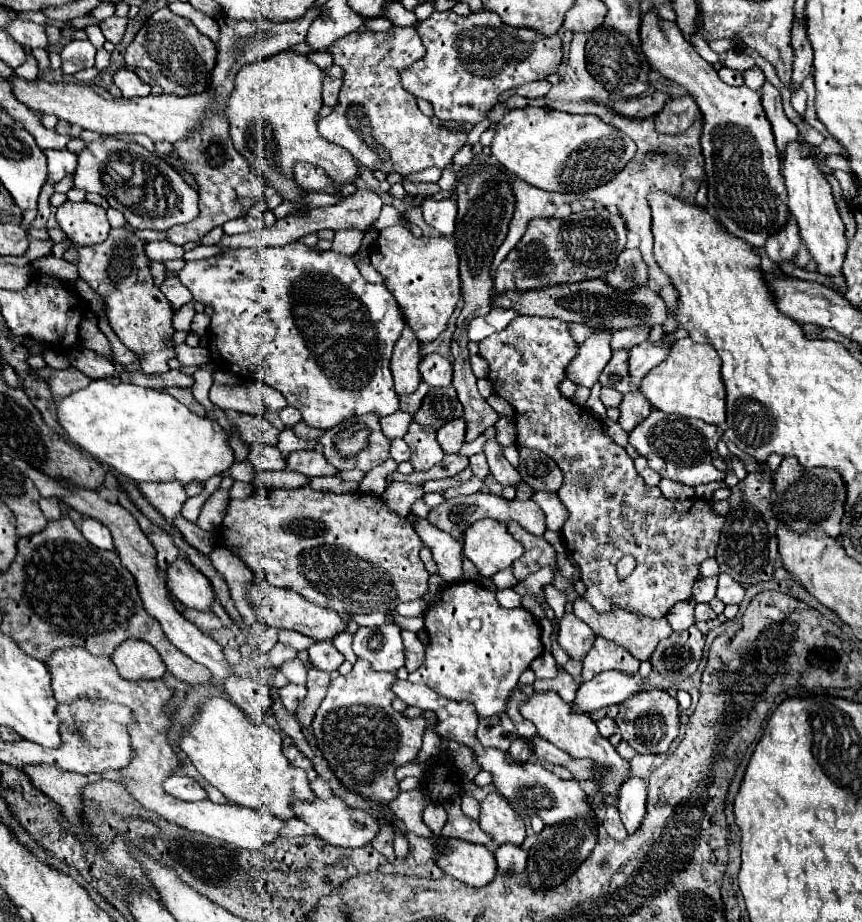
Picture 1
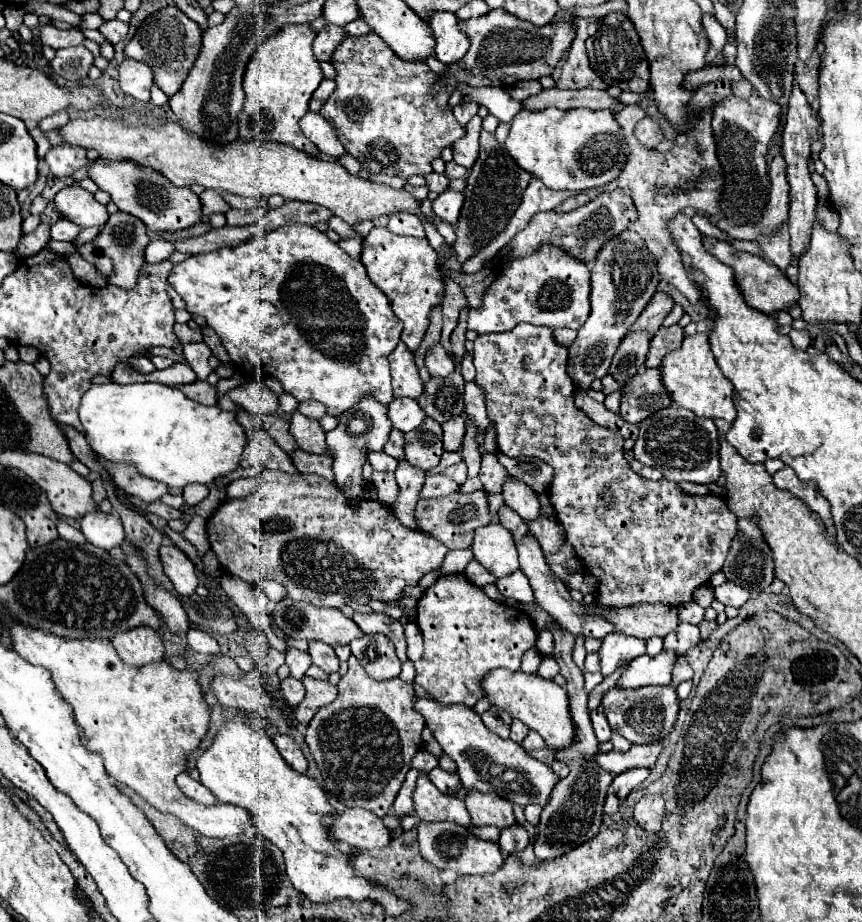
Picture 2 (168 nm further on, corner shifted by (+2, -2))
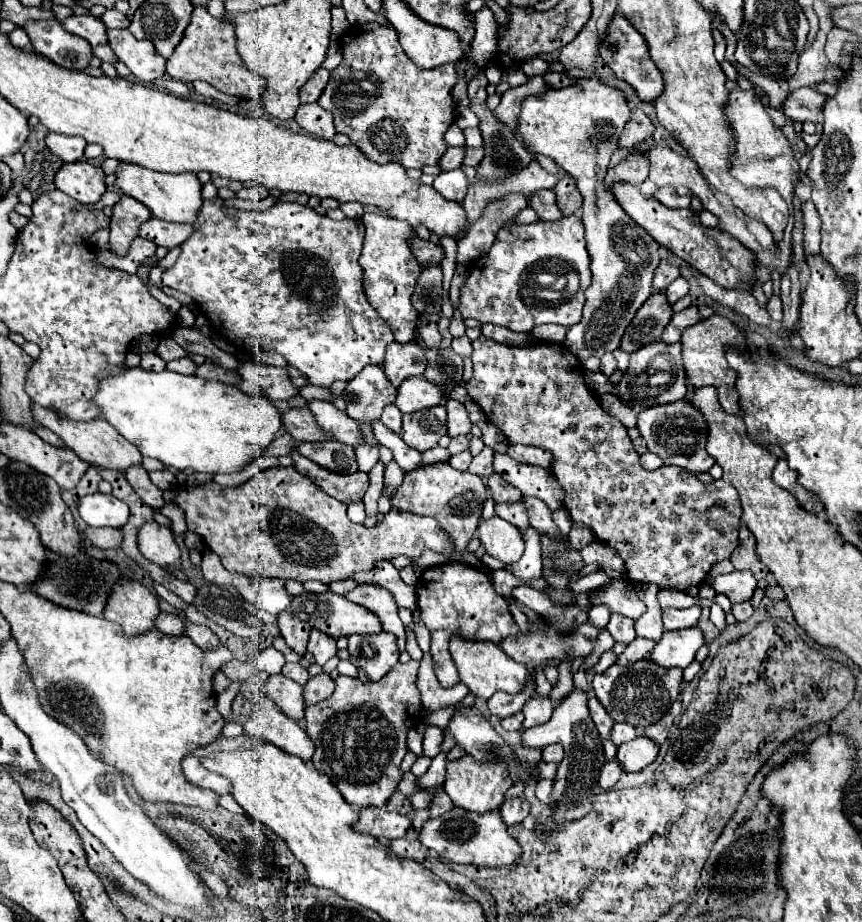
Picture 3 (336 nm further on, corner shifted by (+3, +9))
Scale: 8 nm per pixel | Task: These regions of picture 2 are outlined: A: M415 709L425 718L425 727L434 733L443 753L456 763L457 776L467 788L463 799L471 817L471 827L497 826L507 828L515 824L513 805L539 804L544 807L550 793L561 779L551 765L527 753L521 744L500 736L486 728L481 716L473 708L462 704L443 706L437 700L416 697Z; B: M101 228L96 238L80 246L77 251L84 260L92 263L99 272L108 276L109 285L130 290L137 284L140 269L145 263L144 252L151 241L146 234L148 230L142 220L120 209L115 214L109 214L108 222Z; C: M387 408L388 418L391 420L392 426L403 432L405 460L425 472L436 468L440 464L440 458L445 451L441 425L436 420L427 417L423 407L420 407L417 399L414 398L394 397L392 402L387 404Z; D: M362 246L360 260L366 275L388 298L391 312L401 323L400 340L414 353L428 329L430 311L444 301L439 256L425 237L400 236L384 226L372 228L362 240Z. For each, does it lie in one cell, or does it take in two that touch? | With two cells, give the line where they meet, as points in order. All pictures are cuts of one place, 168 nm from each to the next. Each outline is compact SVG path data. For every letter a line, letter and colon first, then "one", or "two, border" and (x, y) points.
A: two, border (467, 789), (475, 787), (479, 791), (493, 791), (512, 803)
B: one
C: two, border (427, 417), (415, 427), (403, 433)
D: one

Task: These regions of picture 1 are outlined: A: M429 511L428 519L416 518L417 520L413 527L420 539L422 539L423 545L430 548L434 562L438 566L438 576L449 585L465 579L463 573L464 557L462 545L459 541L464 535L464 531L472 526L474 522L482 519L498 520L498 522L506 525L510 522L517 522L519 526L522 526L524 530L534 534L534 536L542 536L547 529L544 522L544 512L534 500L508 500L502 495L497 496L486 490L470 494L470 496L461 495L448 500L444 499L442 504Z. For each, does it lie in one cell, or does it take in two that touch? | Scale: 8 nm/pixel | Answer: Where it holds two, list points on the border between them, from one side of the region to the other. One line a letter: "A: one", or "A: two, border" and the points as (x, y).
A: two, border (427, 520), (431, 525), (442, 529), (458, 541)

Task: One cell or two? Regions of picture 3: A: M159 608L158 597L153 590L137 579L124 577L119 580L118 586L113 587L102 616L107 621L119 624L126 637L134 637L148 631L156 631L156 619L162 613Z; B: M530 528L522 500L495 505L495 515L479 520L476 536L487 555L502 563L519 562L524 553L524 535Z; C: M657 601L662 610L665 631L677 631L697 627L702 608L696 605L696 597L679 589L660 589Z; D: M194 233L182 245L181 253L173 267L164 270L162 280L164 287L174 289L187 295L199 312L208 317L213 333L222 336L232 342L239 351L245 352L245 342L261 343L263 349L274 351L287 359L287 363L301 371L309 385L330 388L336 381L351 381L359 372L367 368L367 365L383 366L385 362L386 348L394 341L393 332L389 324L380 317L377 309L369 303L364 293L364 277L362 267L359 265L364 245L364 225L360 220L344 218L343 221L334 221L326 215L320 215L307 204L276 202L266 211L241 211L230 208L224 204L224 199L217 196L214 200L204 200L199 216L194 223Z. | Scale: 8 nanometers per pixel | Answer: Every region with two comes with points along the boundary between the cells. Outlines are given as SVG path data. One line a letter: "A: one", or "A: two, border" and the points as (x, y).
A: one
B: two, border (495, 514), (510, 522), (523, 535)
C: two, border (695, 605), (685, 608), (667, 607), (661, 609)
D: one

